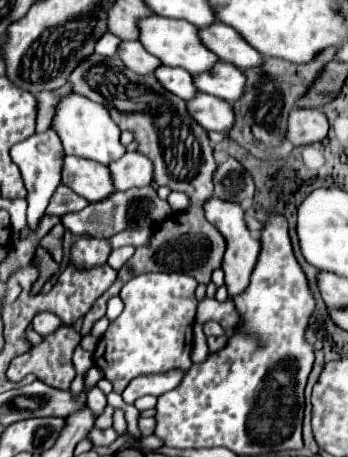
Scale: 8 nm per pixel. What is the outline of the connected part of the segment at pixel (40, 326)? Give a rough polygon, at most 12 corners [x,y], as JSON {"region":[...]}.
{"region":[[49,312],[36,314],[31,322],[39,335],[49,335],[61,319]]}

